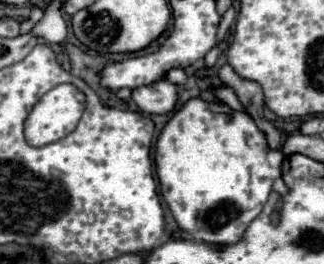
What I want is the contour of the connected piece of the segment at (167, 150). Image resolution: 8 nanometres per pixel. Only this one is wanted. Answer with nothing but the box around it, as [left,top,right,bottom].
[155,97,283,245]

